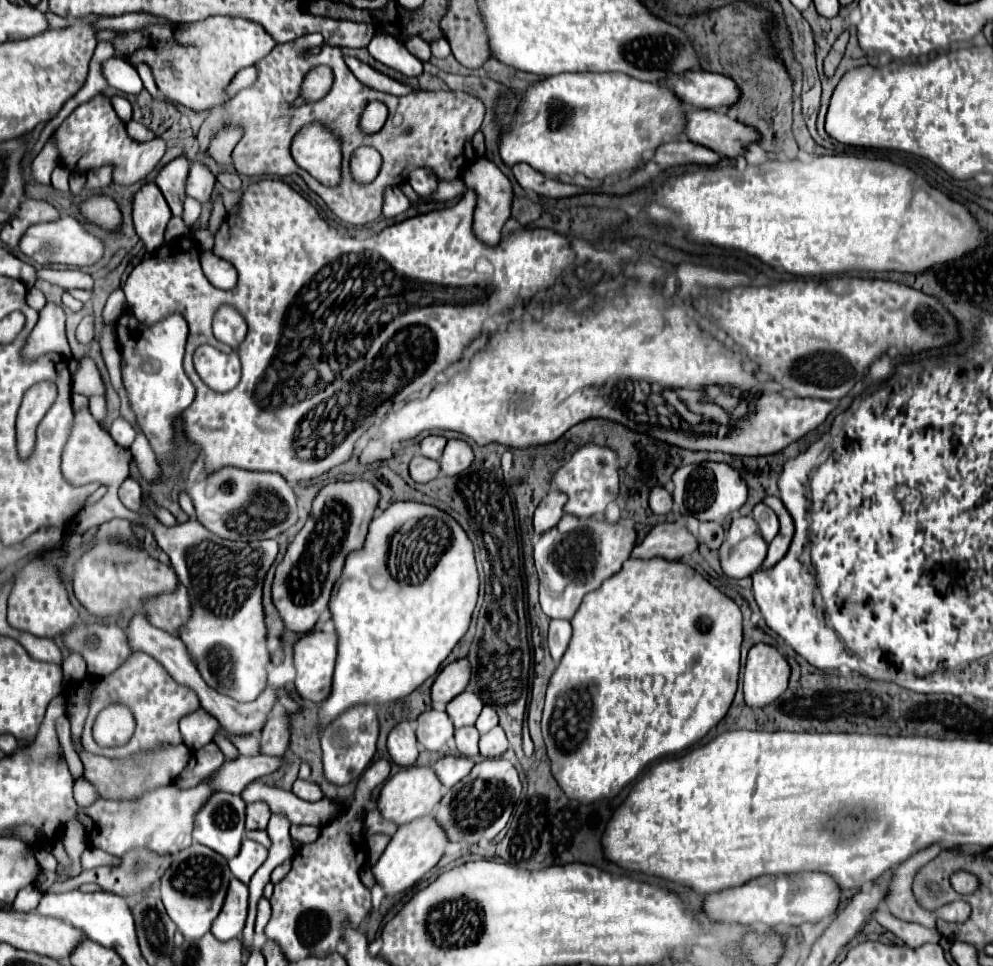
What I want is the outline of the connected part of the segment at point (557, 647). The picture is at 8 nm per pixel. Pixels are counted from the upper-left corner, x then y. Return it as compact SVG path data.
M562 619L550 621L548 647L550 647L550 655L552 655L554 663L560 663L562 655L566 653L568 645L570 645L570 639L572 639L572 625L570 625L570 621L562 621Z

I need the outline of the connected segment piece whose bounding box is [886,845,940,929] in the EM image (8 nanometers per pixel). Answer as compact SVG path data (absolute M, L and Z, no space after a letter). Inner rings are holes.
M934 845L934 849L926 849L916 853L914 857L910 857L908 861L904 861L900 865L900 869L896 871L896 875L890 879L888 883L888 895L886 895L886 907L890 909L890 913L902 921L912 921L912 923L920 923L928 929L936 927L936 915L922 909L914 895L912 895L912 881L914 875L934 857L938 857L940 849Z

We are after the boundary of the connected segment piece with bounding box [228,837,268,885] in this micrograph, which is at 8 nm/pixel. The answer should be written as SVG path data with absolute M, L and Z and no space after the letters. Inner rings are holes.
M242 839L242 847L240 847L240 853L228 861L230 865L230 871L236 879L240 879L244 885L250 883L252 875L256 873L256 869L266 861L266 847L262 847L260 843L256 841L250 841L250 839Z

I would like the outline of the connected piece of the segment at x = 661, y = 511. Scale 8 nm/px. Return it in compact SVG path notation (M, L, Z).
M652 489L648 503L650 503L652 513L656 515L666 515L672 509L672 497L666 489Z

